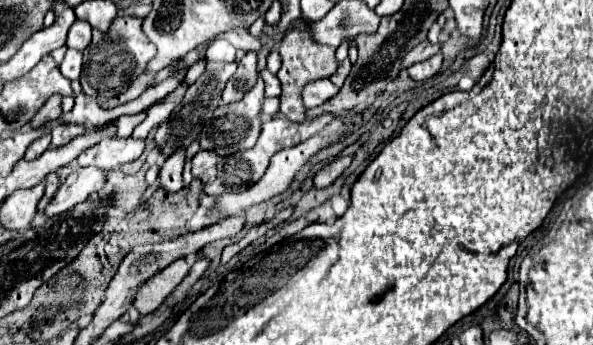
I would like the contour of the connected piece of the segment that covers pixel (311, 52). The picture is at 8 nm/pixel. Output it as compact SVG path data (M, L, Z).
M302 20L300 26L292 28L284 40L280 42L280 56L282 56L282 68L278 70L278 78L282 82L282 96L280 96L280 112L286 114L288 120L292 122L308 122L310 118L306 116L306 106L302 104L300 92L306 82L318 80L318 78L328 78L336 72L338 60L336 60L336 48L328 44L320 44L310 38L310 22Z

